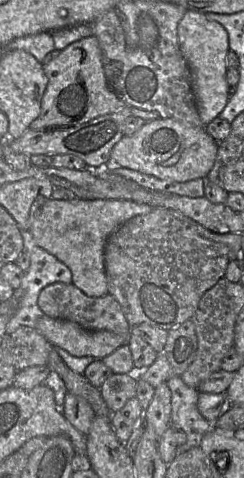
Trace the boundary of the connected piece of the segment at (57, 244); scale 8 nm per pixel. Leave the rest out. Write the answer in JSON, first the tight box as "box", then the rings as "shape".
{"box":[30,199,153,297],"shape":[[[127,199],[47,200],[30,232],[38,246],[63,262],[72,273],[72,283],[90,297],[108,293],[104,252],[110,235],[134,216],[147,214],[153,207]]]}

